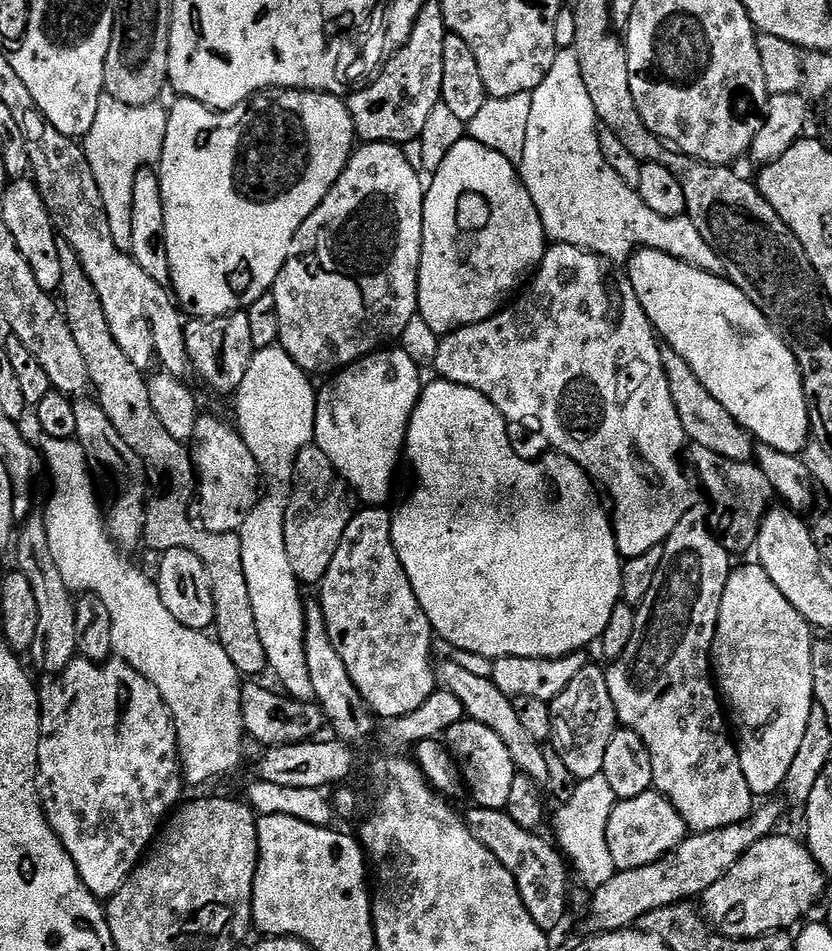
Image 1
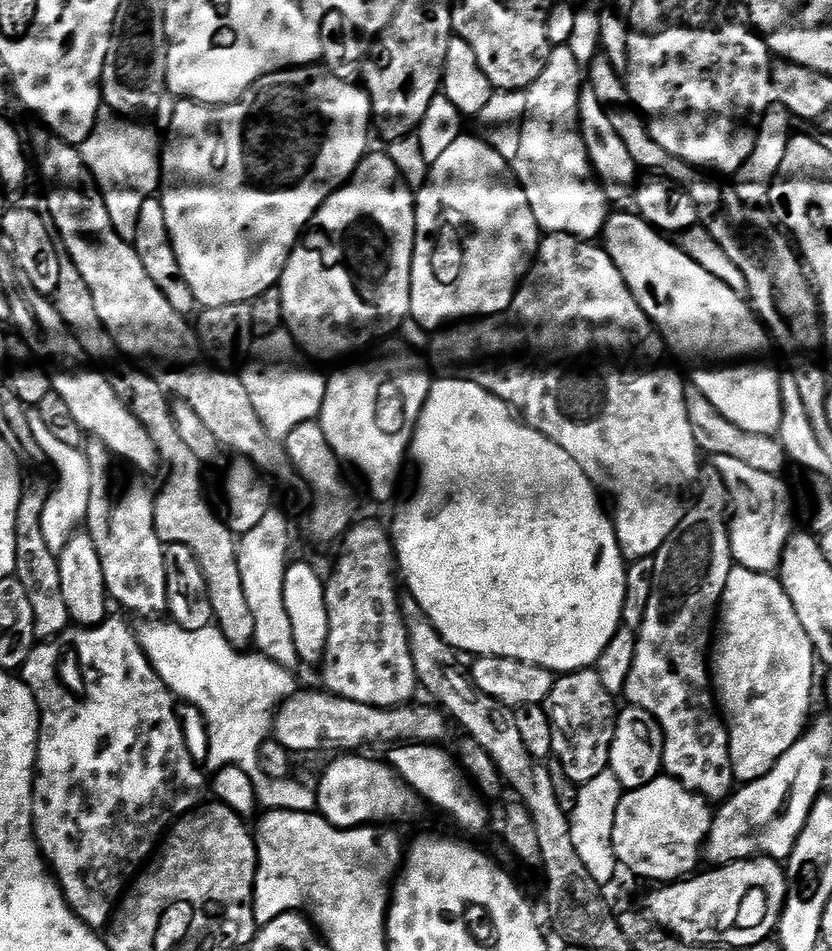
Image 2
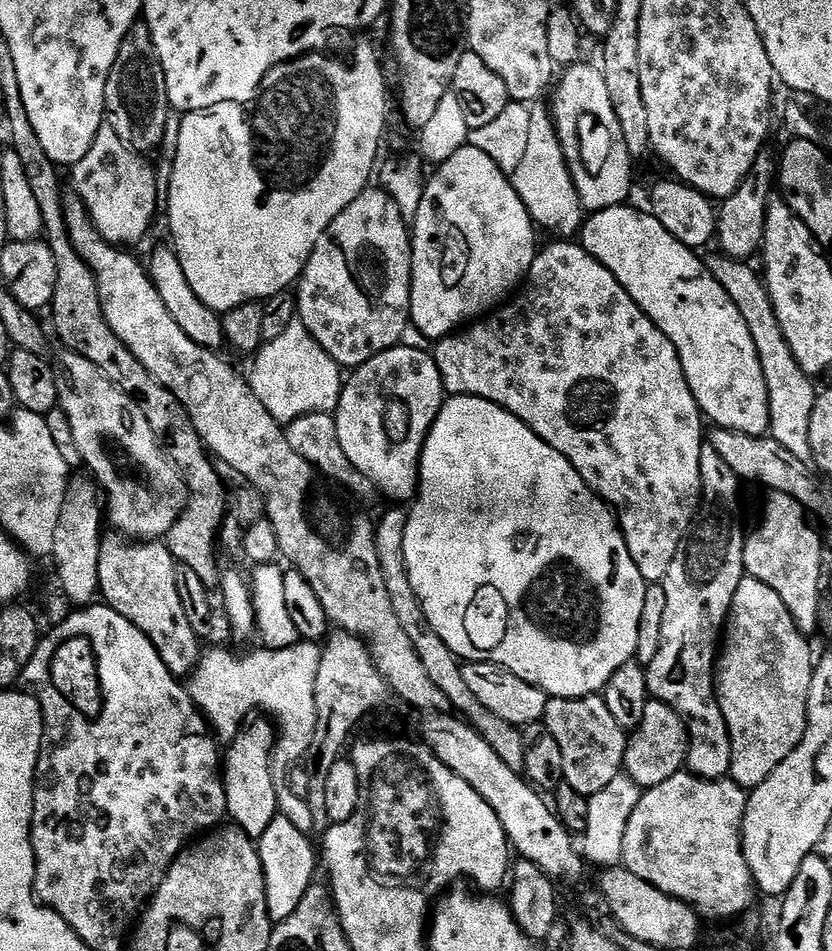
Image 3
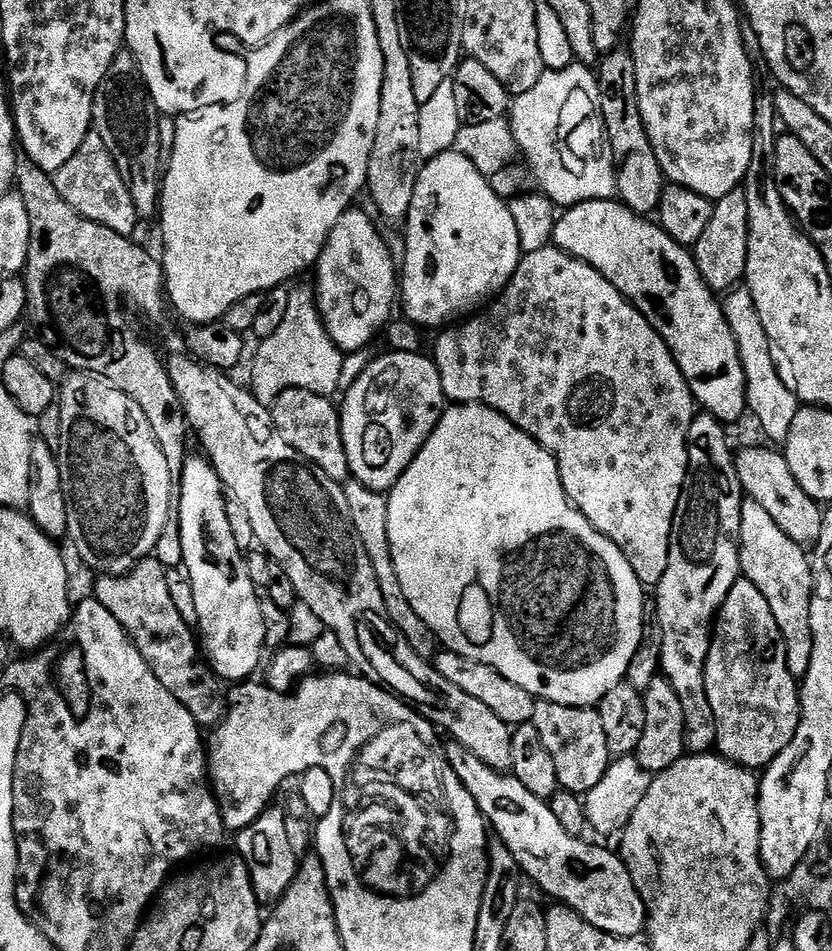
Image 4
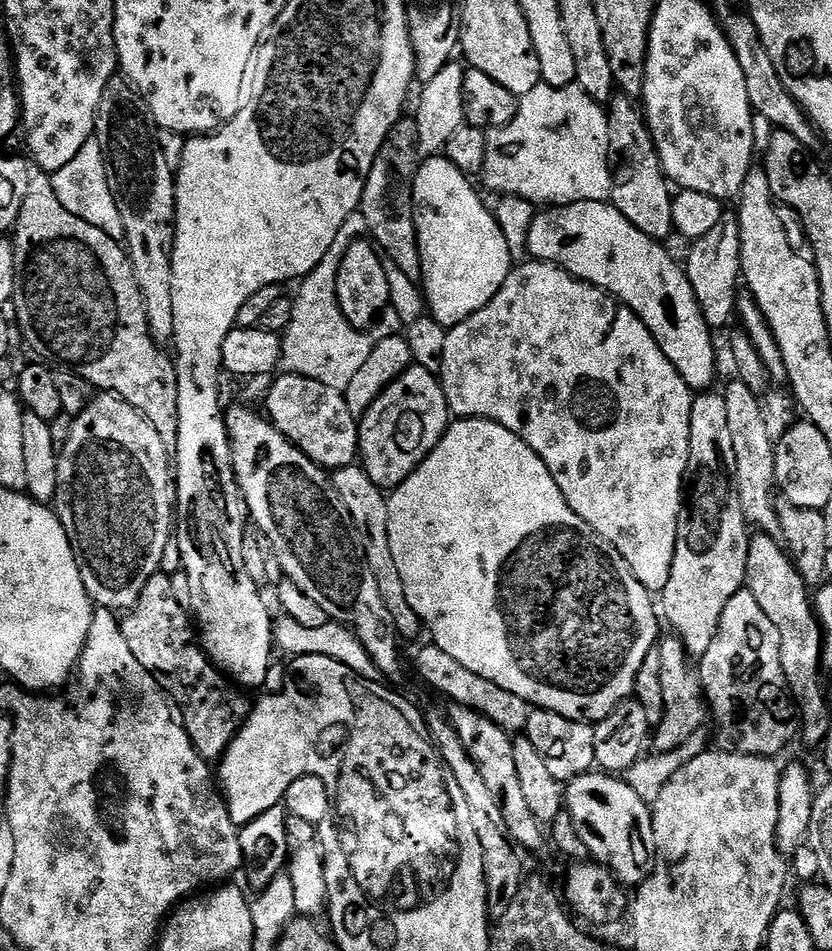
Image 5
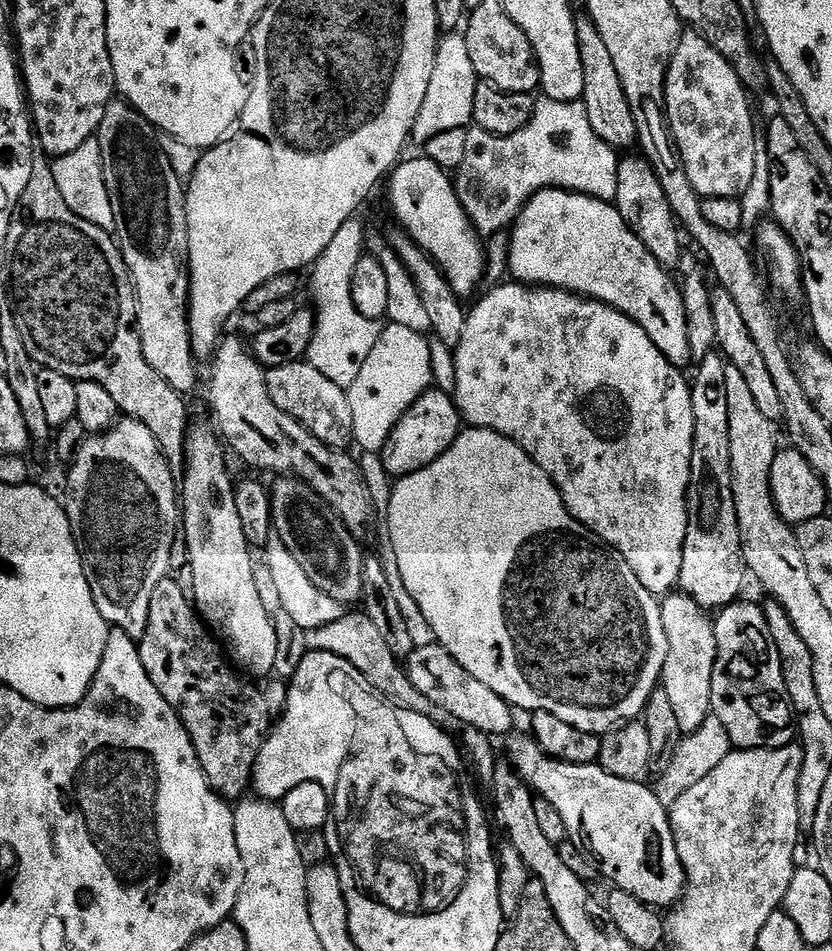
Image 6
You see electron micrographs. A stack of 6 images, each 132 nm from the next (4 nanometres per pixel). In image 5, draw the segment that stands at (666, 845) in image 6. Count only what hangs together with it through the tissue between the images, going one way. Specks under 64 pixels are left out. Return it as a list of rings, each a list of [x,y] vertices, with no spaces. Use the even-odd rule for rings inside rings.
[[[600,770],[576,777],[566,788],[566,811],[574,818],[582,842],[586,842],[589,857],[611,870],[621,884],[639,886],[652,875],[652,810],[649,801],[634,794],[627,779]]]

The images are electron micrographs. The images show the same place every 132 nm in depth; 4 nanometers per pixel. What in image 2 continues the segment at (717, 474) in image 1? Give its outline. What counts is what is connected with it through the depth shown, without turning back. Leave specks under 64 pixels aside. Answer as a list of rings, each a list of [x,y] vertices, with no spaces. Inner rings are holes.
[[[711,457],[710,463],[721,476],[722,486],[728,492],[730,519],[728,537],[733,561],[739,567],[754,572],[772,574],[780,567],[780,559],[786,550],[786,542],[794,535],[792,528],[792,492],[784,478],[762,474],[745,466],[735,458]]]

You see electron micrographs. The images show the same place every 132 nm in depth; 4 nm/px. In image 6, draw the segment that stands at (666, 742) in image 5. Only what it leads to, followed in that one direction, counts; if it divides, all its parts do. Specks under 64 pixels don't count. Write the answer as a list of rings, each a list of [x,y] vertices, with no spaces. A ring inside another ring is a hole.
[[[676,590],[663,597],[662,626],[665,627],[668,653],[662,673],[662,686],[674,706],[678,726],[691,734],[706,722],[712,711],[712,675],[716,661],[716,626],[713,617],[694,598]],[[709,616],[709,617],[708,617]]]

